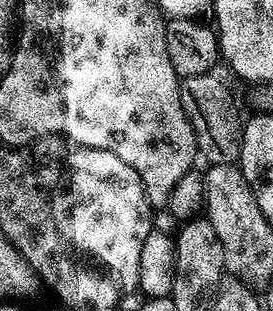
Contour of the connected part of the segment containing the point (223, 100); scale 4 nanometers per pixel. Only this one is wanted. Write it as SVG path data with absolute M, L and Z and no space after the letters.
M195 74L181 80L181 101L183 110L195 130L197 151L202 157L206 156L209 164L237 164L241 158L241 134L243 131L243 115L237 109L229 88L217 77L217 74Z

